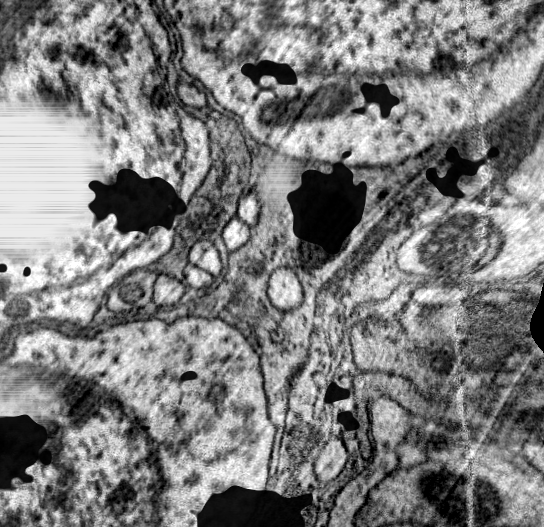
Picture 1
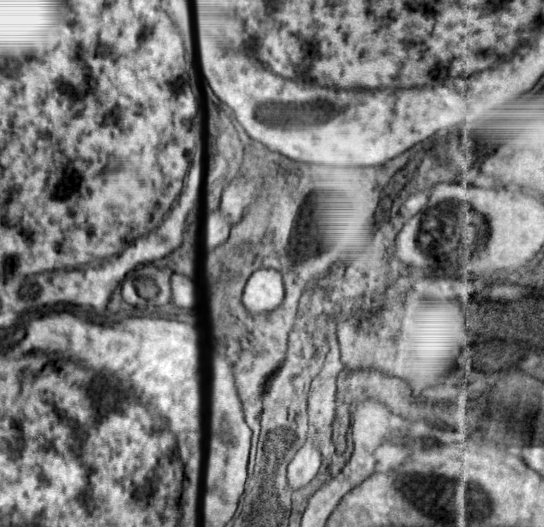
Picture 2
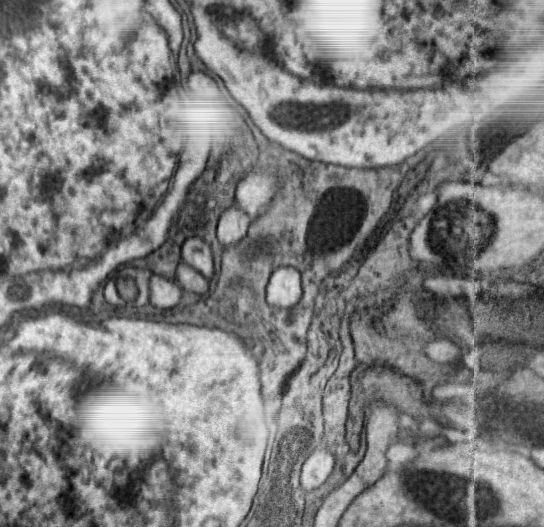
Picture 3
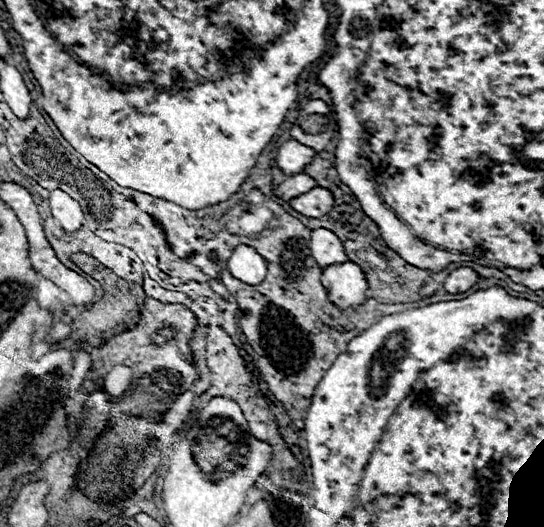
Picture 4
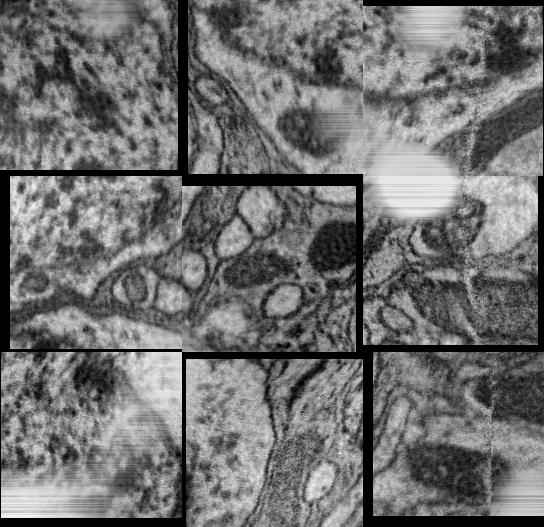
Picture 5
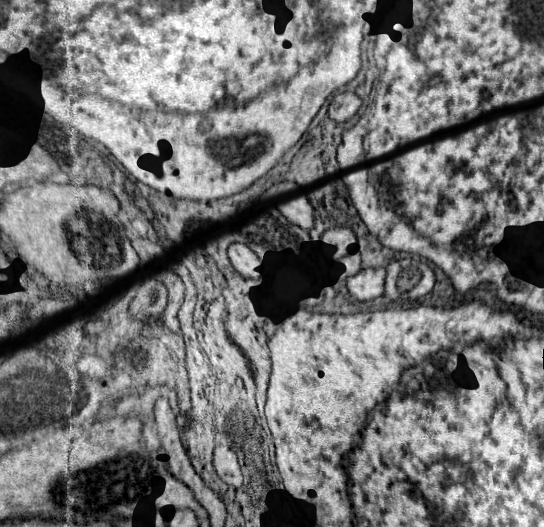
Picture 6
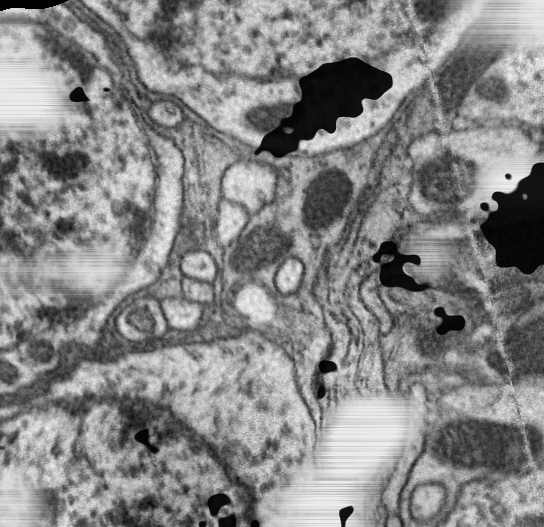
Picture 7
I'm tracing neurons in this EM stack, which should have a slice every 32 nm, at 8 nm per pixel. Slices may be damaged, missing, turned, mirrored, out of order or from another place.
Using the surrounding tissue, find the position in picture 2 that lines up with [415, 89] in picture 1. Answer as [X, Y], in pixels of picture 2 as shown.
[407, 99]

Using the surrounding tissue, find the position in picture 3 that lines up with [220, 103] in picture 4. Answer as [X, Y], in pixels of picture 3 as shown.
[151, 381]

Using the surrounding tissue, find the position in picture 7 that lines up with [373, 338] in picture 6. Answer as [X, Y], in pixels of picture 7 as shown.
[188, 372]

